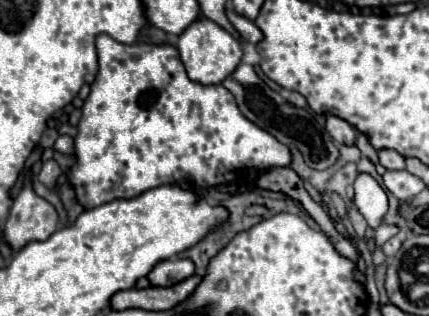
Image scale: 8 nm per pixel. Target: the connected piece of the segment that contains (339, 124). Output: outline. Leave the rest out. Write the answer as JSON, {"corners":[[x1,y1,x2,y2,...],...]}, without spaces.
{"corners":[[329,116,327,128,329,128,329,134,333,136,333,140,337,140,339,144,353,144,357,138,357,130,339,116]]}

